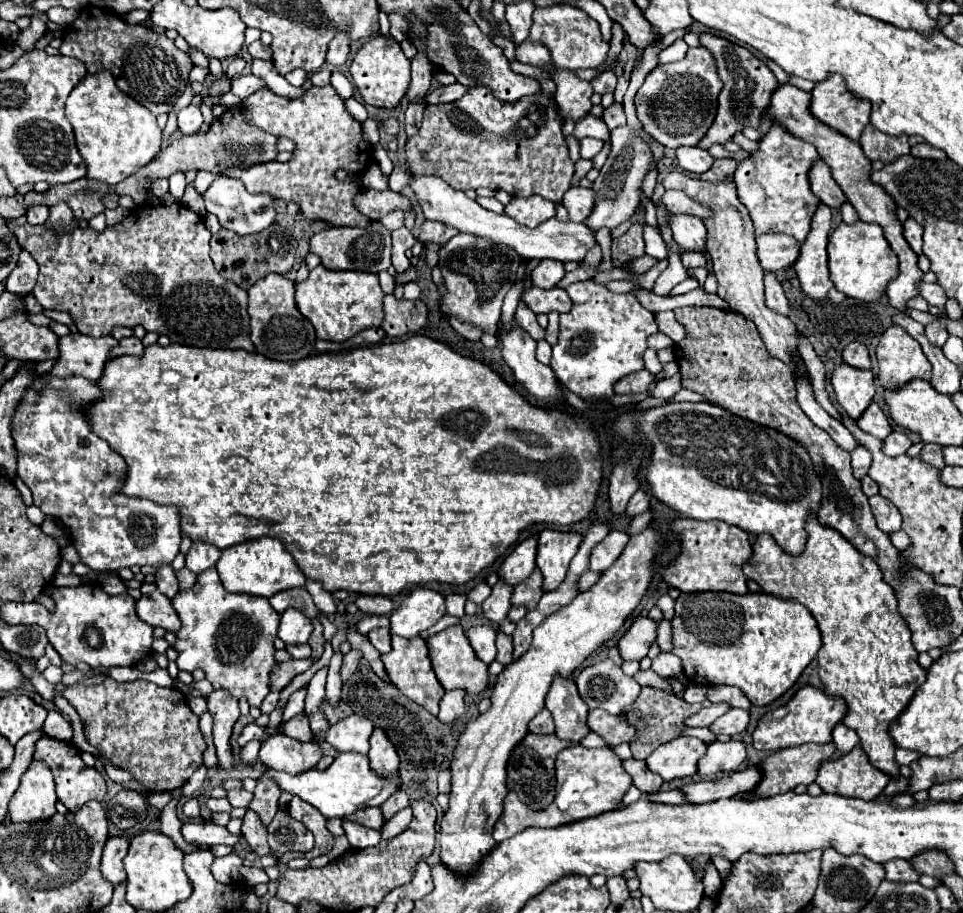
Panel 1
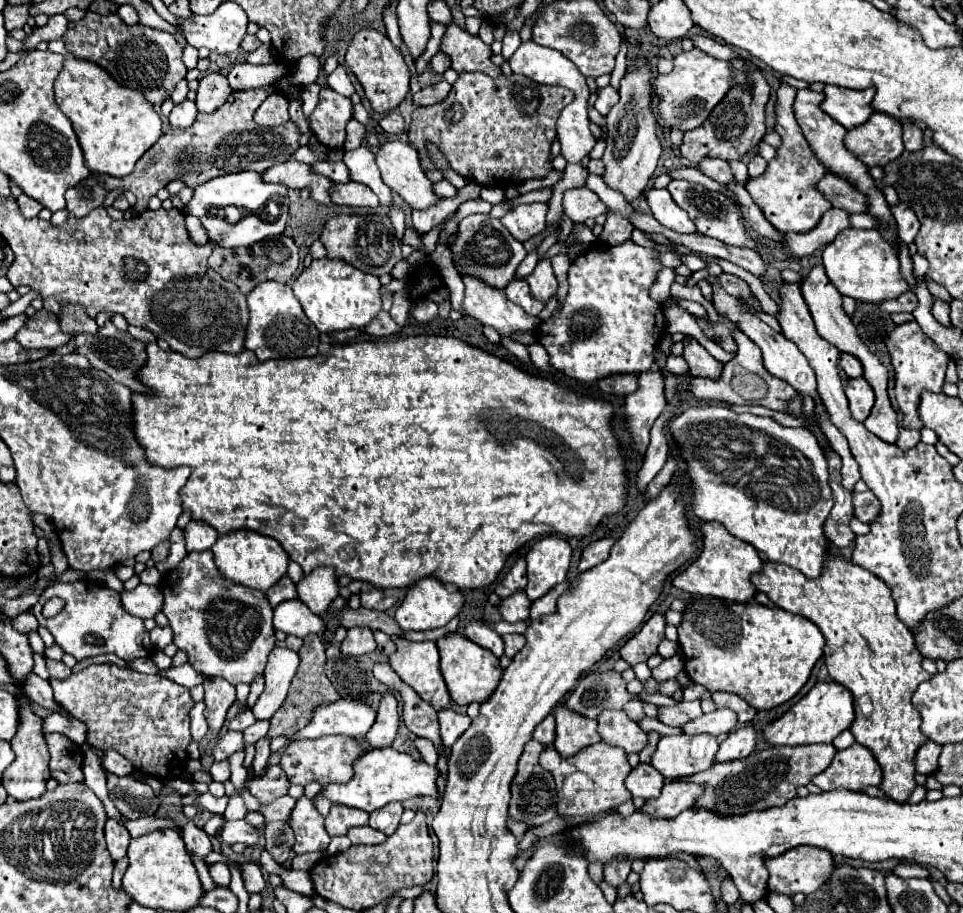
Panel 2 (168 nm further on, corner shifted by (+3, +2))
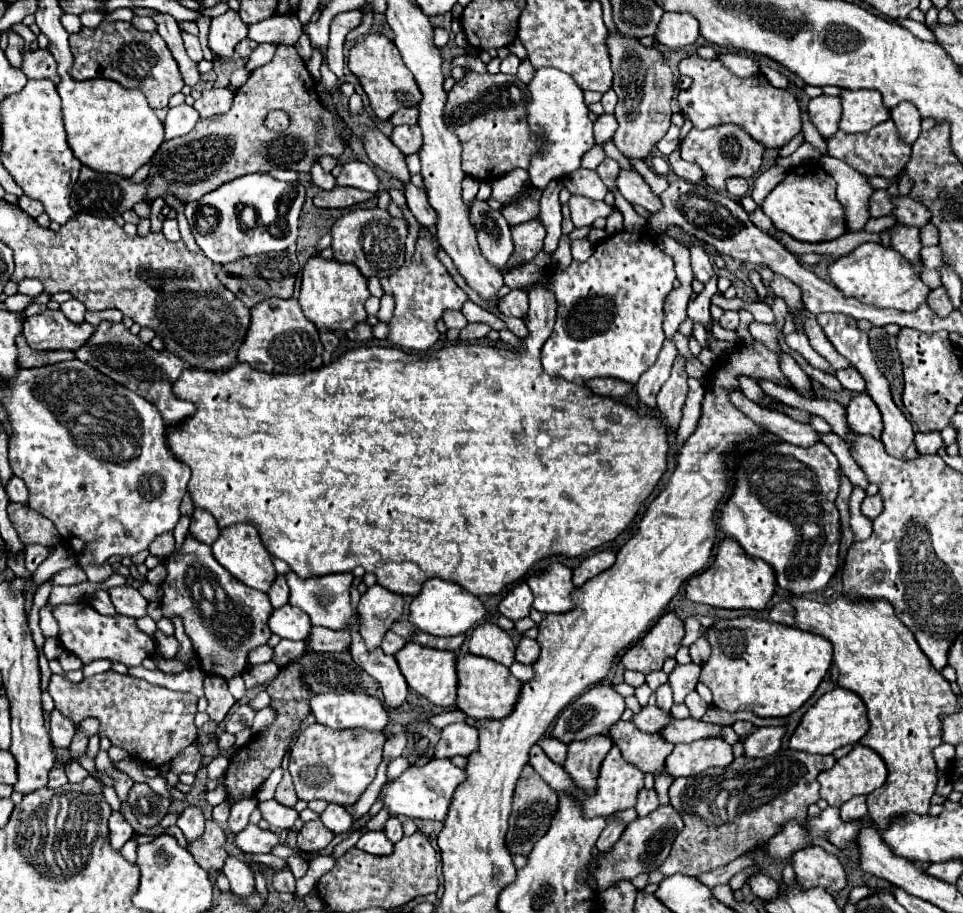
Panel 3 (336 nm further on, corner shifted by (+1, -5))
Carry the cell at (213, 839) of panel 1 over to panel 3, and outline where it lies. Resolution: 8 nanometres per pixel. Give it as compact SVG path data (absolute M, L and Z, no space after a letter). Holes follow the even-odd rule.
M248 824L240 834L236 834L234 844L242 852L270 852L278 844L278 834L272 830L260 830L254 824Z

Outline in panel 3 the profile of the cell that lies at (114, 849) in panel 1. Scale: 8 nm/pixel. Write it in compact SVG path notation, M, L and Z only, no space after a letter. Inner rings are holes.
M112 812L112 816L110 816L110 844L112 844L112 848L120 850L132 838L132 834L134 834L134 830L124 820L124 816L120 812Z

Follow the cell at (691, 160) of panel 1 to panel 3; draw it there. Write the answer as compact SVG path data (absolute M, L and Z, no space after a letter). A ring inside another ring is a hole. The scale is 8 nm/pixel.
M730 178L730 180L726 180L726 190L728 190L730 196L742 198L750 190L750 186L744 178Z

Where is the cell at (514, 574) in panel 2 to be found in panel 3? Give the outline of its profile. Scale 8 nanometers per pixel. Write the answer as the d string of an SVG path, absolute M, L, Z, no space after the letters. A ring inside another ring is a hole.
M520 582L502 598L498 610L502 616L516 622L516 620L528 616L530 606L532 606L532 592L530 592L526 582Z

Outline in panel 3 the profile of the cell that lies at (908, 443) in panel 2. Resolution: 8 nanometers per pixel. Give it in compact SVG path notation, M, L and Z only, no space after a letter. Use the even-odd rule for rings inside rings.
M928 432L928 434L916 434L914 444L920 454L936 454L938 448L942 446L942 436L940 432Z

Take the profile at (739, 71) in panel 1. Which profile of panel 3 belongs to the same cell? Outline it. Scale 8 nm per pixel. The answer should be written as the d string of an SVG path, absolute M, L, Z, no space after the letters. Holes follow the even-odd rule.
M722 124L706 130L692 128L682 142L682 158L686 162L698 164L704 172L704 180L716 190L724 190L724 180L730 176L750 178L752 174L756 174L762 164L762 154L764 154L762 144L750 138L748 132L742 132L738 124Z

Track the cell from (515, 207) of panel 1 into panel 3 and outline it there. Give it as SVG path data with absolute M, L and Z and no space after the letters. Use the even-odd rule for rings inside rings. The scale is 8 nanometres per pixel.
M528 220L512 226L512 240L514 240L512 262L530 262L542 250L544 236L546 230L540 224L540 220Z

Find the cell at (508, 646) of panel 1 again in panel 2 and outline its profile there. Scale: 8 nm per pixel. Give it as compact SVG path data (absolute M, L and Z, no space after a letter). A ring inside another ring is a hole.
M504 635L504 643L506 643L506 655L508 657L514 657L524 645L526 645L526 637L524 635Z

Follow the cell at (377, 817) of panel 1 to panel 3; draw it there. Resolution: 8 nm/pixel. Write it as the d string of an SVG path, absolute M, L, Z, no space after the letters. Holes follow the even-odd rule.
M328 804L328 808L320 816L322 824L334 834L346 834L352 830L352 816L338 804Z

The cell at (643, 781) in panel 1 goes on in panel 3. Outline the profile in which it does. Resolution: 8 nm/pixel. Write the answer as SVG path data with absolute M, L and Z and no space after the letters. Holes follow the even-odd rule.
M642 788L642 792L638 792L638 802L636 802L636 812L638 816L646 816L650 812L654 812L658 808L658 798L656 798L656 792L650 788Z

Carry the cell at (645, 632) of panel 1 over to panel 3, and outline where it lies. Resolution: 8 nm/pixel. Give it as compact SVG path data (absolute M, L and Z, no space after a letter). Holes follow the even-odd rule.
M668 612L650 628L650 632L642 640L638 640L622 656L622 664L628 670L638 670L642 674L660 670L666 658L676 656L682 636L684 636L682 620L676 614Z

